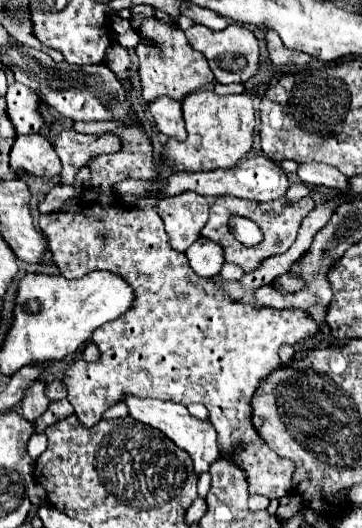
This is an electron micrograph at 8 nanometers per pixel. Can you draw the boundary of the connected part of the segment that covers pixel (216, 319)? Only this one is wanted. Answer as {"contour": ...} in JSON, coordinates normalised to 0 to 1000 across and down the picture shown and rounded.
{"contour":[[[251,229],[251,252],[296,252],[296,248],[334,256],[334,263],[340,263],[340,282],[334,282],[329,290],[318,290],[318,294],[273,294],[273,297],[257,305],[257,362],[251,362],[251,373],[240,373],[240,369],[229,373],[229,388],[262,388],[262,403],[254,403],[254,409],[246,405],[238,407],[235,403],[191,403],[191,400],[135,403],[135,407],[108,411],[108,434],[113,434],[119,445],[130,449],[130,456],[135,456],[135,475],[141,475],[141,494],[146,494],[152,506],[163,502],[163,517],[169,517],[174,525],[185,525],[185,528],[213,528],[213,525],[224,525],[224,521],[235,521],[235,517],[246,517],[246,513],[268,513],[268,509],[273,509],[273,513],[312,513],[312,517],[334,521],[334,525],[373,547],[378,574],[367,574],[367,581],[351,589],[345,600],[334,600],[334,604],[323,604],[323,608],[312,608],[312,612],[290,612],[290,616],[273,619],[268,627],[257,627],[257,650],[279,661],[279,676],[273,676],[273,684],[257,686],[238,686],[221,678],[204,686],[207,691],[196,691],[196,695],[180,703],[174,725],[180,725],[180,733],[185,733],[185,756],[196,759],[213,794],[218,794],[235,809],[257,809],[262,801],[273,801],[273,797],[279,797],[279,786],[285,786],[307,767],[318,767],[334,748],[434,752],[434,756],[478,759],[478,763],[500,763],[500,767],[561,763],[561,767],[572,771],[572,778],[577,778],[577,797],[583,797],[583,805],[588,805],[594,816],[599,816],[599,839],[605,839],[610,862],[638,866],[638,873],[644,873],[655,884],[666,884],[666,892],[677,896],[682,915],[688,915],[688,938],[732,938],[738,945],[771,945],[771,941],[782,941],[782,938],[798,938],[798,934],[804,934],[804,903],[809,903],[809,896],[815,896],[815,877],[798,873],[798,869],[771,866],[765,858],[754,858],[754,854],[732,843],[732,835],[721,831],[721,824],[710,820],[710,813],[704,813],[704,805],[699,805],[699,797],[693,797],[693,786],[699,786],[699,782],[693,782],[693,778],[699,778],[693,759],[699,759],[699,748],[704,748],[704,741],[715,737],[715,729],[732,722],[732,714],[743,714],[754,703],[765,703],[765,699],[782,695],[782,684],[776,684],[776,676],[771,676],[771,661],[776,661],[782,653],[815,653],[820,646],[843,646],[843,642],[870,638],[870,631],[892,623],[892,612],[876,612],[876,608],[870,608],[848,589],[837,589],[837,585],[782,585],[782,589],[771,589],[771,585],[738,585],[738,581],[704,585],[699,578],[677,578],[677,574],[666,578],[666,574],[644,570],[644,566],[633,563],[633,555],[627,555],[605,536],[594,536],[588,528],[555,528],[555,525],[544,525],[544,521],[533,517],[533,509],[522,506],[511,483],[506,483],[506,479],[489,479],[489,475],[478,475],[478,472],[467,468],[461,445],[456,445],[456,434],[450,434],[450,422],[445,422],[445,411],[434,407],[428,396],[417,396],[417,392],[401,392],[401,396],[340,392],[340,398],[323,398],[323,392],[334,392],[334,384],[329,384],[323,373],[312,373],[312,347],[340,343],[340,339],[356,339],[356,335],[367,335],[367,339],[423,339],[423,335],[428,335],[423,267],[417,267],[412,244],[406,244],[395,233],[390,233],[390,237],[373,237],[373,229],[356,229],[356,233],[329,237],[323,229]]]}

